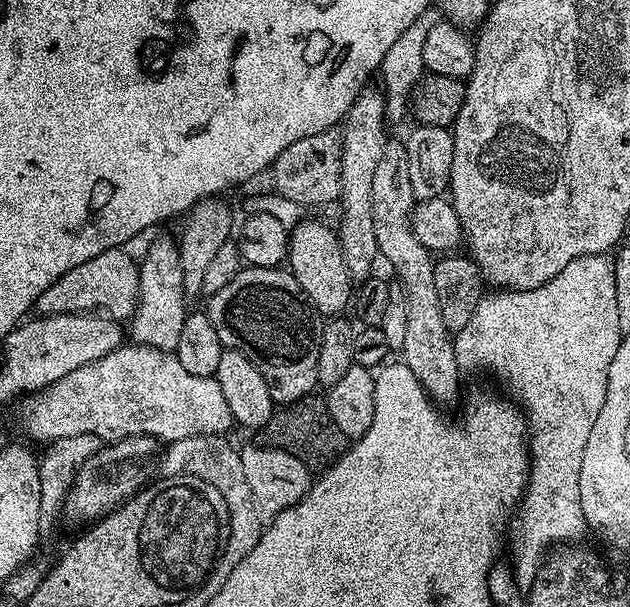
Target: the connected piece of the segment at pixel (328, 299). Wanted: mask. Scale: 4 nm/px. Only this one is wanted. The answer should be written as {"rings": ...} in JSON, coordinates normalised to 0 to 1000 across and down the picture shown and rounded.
{"rings":[[[495,357],[473,362],[459,381],[454,432],[471,470],[478,470],[481,491],[495,507],[506,506],[513,522],[537,521],[543,514],[538,511],[551,498],[551,504],[559,498],[560,461],[544,433],[538,389],[530,372],[517,374]]]}

